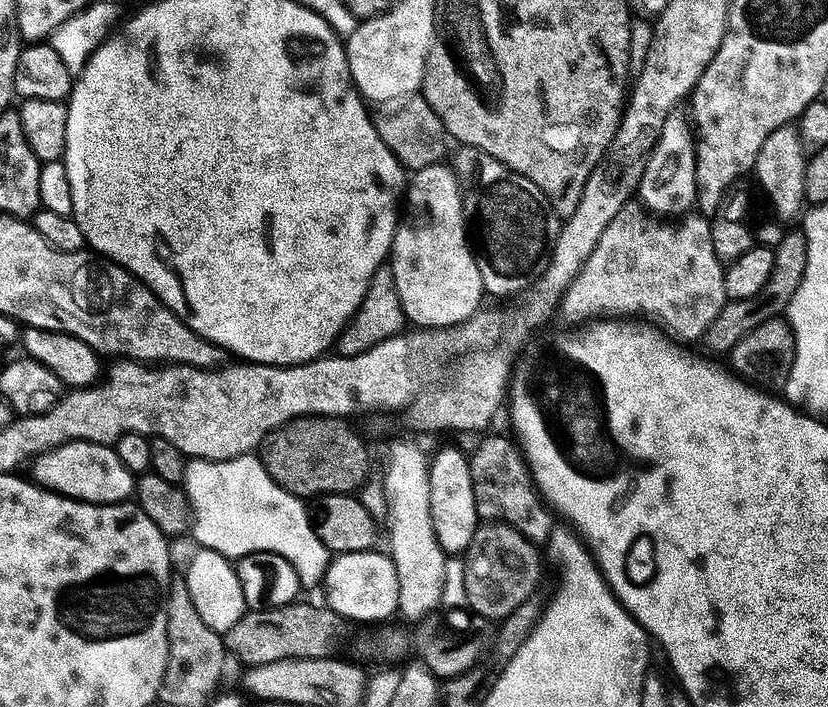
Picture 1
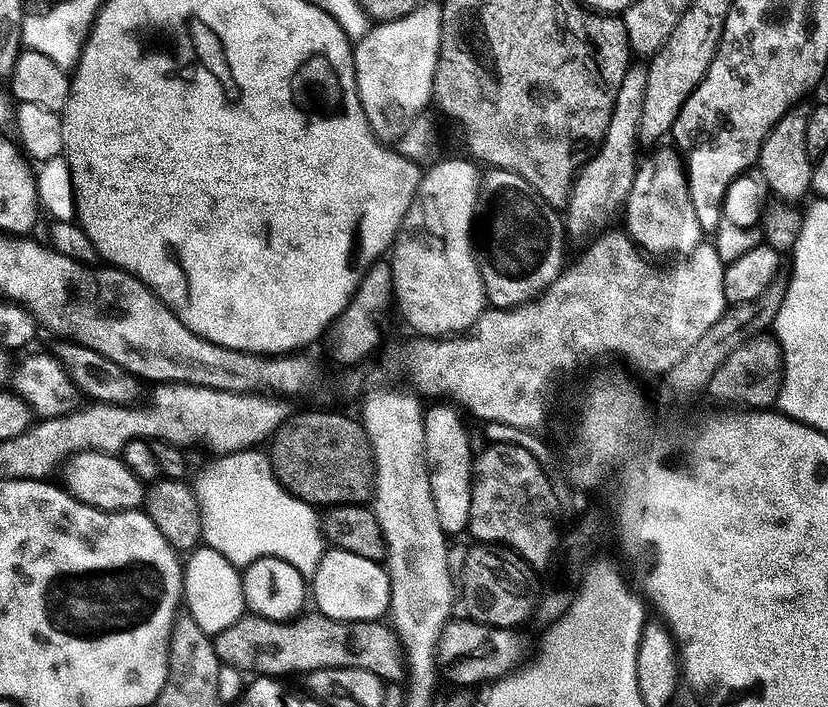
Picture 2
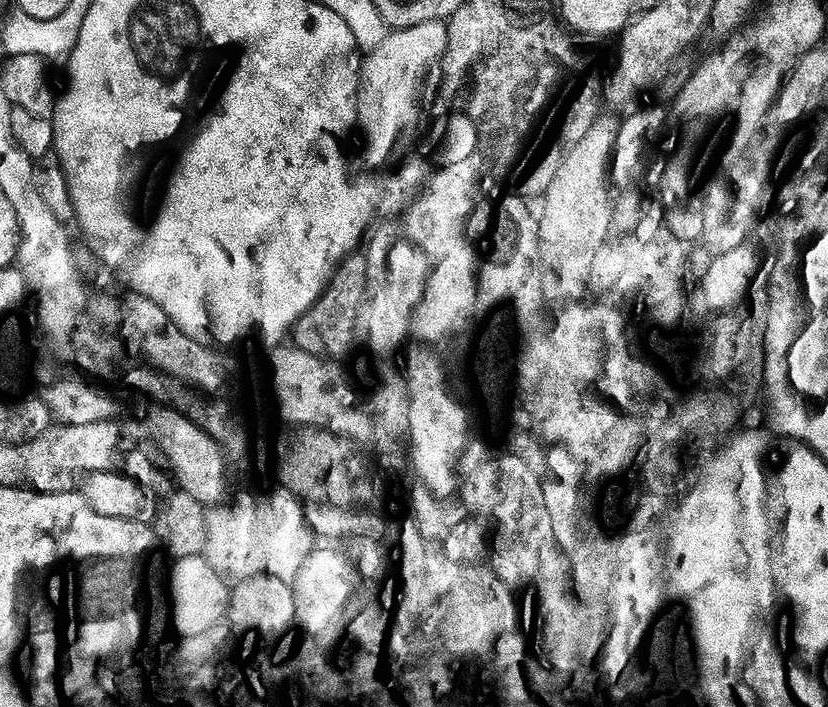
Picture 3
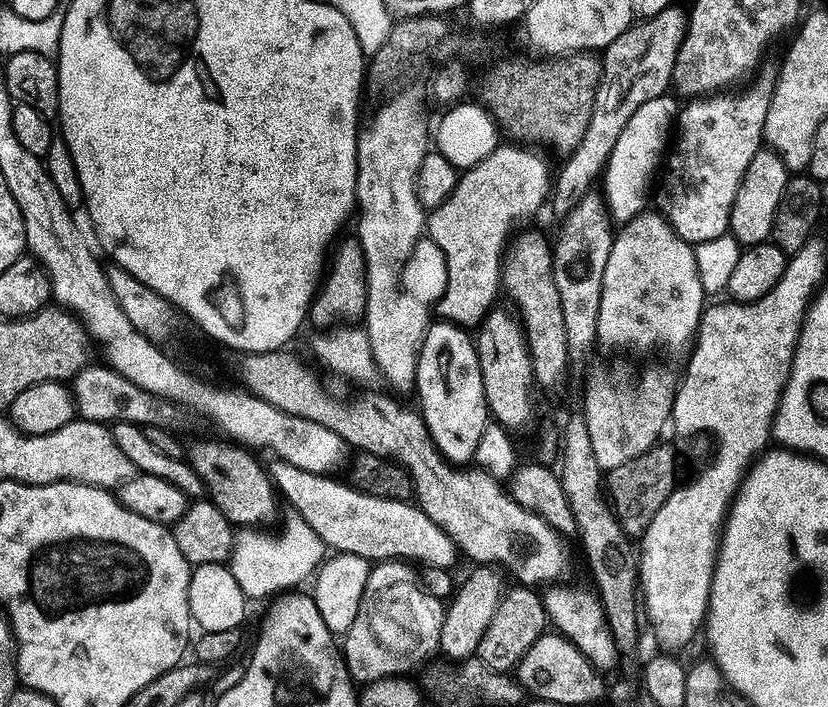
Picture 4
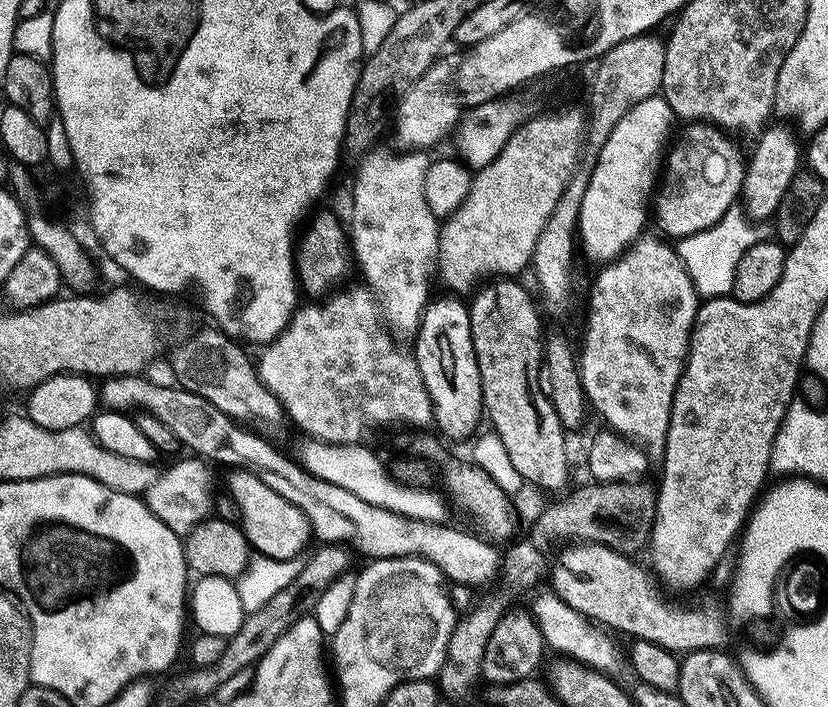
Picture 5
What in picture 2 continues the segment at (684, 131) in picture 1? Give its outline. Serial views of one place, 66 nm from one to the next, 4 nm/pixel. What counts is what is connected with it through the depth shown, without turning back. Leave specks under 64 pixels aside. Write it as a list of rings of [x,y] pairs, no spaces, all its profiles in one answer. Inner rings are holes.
[[[657,147],[652,152],[653,156],[645,164],[643,161],[636,169],[633,188],[626,205],[626,231],[636,243],[636,247],[649,257],[687,258],[702,243],[706,234],[700,229],[698,214],[694,214],[684,157],[675,147],[664,147]]]

